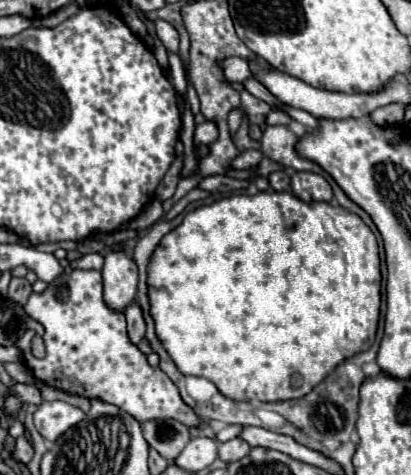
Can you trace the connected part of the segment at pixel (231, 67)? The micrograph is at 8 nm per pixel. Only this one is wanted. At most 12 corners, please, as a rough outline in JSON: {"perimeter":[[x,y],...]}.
{"perimeter":[[240,57],[222,61],[224,77],[242,83],[252,77],[248,63]]}

